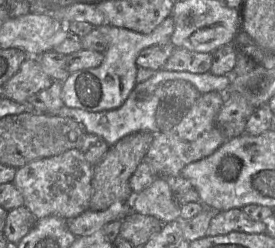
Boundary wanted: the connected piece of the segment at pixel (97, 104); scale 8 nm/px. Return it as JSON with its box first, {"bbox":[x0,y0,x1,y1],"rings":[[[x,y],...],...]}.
{"bbox":[62,16,174,112],"rings":[[[172,16],[166,17],[151,33],[138,33],[110,24],[97,27],[107,40],[107,50],[101,65],[76,71],[62,82],[62,101],[65,106],[86,111],[97,112],[116,109],[128,98],[136,83],[136,57],[139,52],[152,45],[170,42],[174,31]]]}

